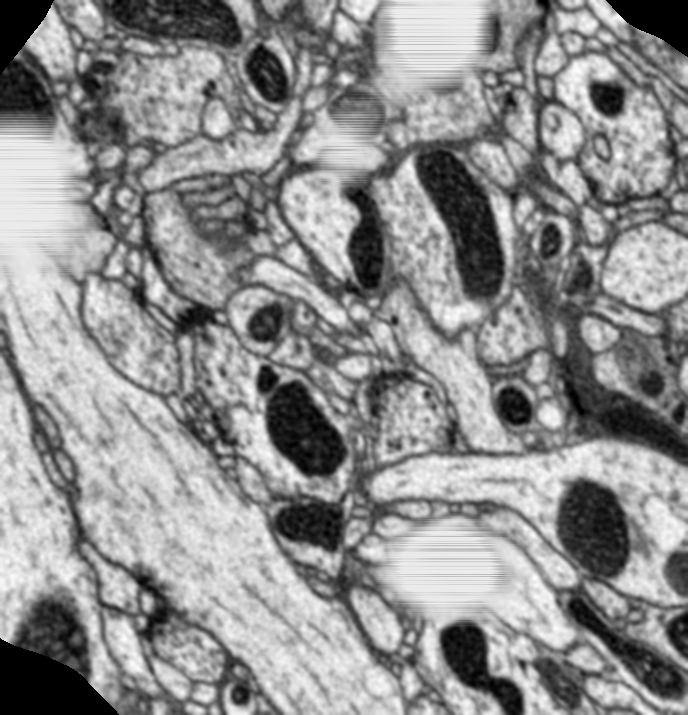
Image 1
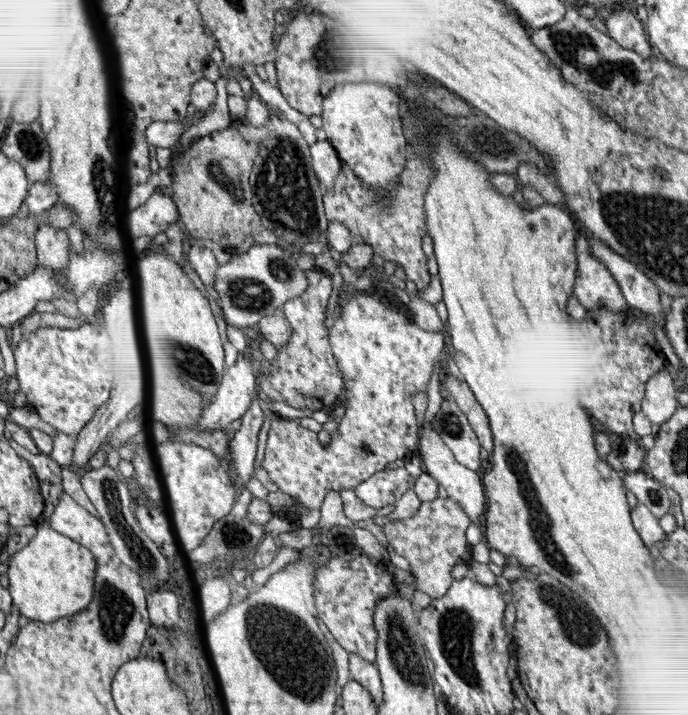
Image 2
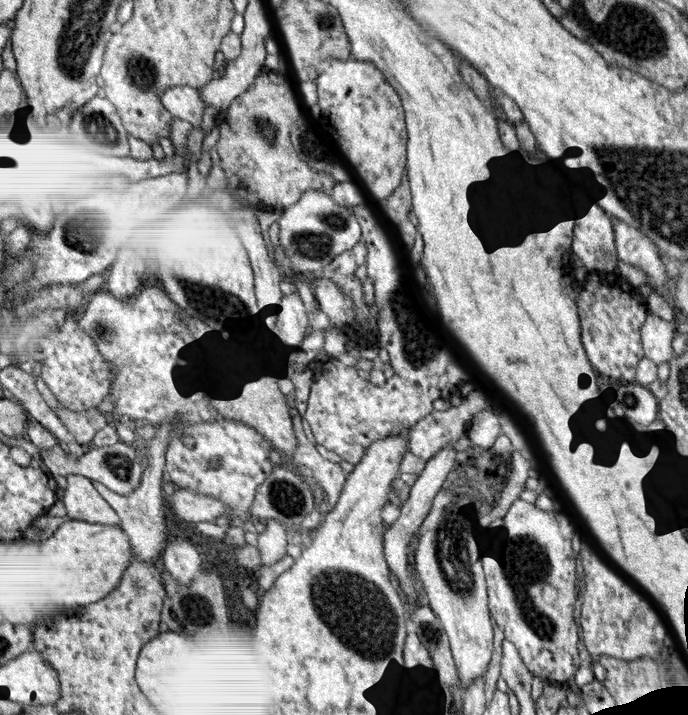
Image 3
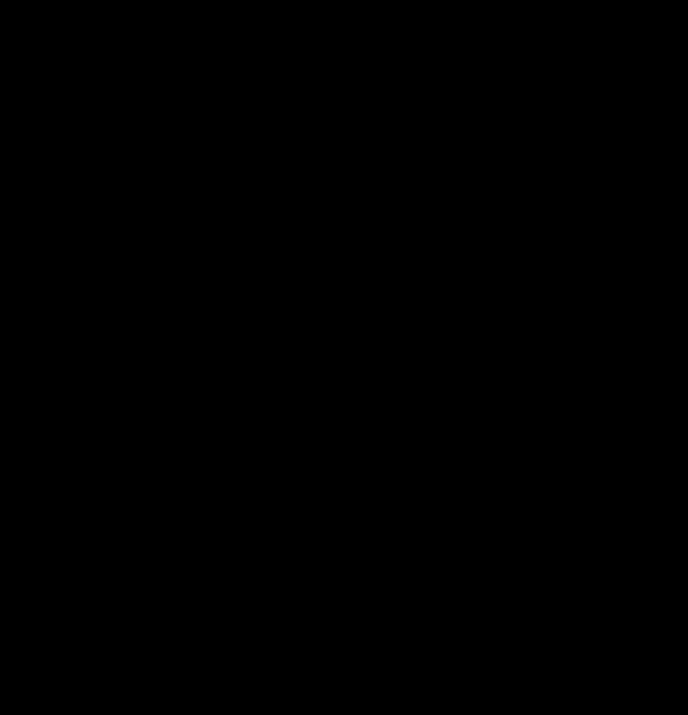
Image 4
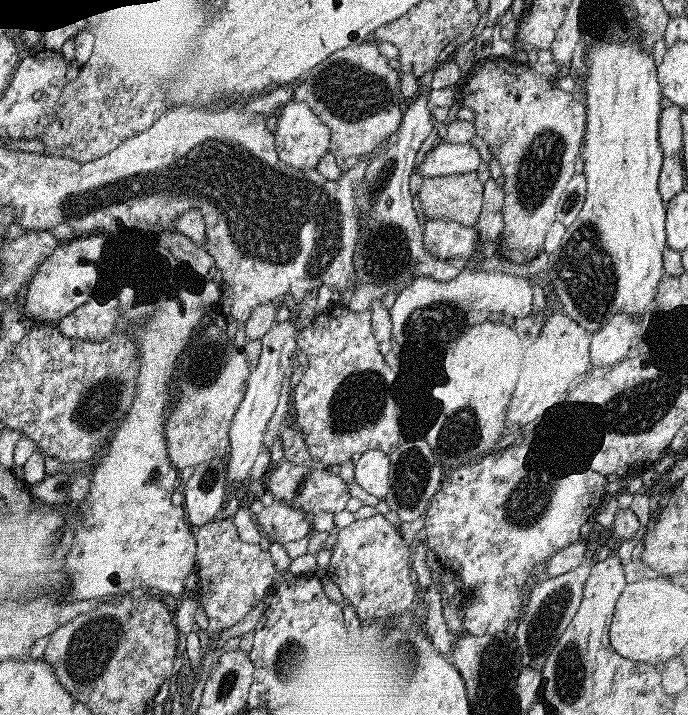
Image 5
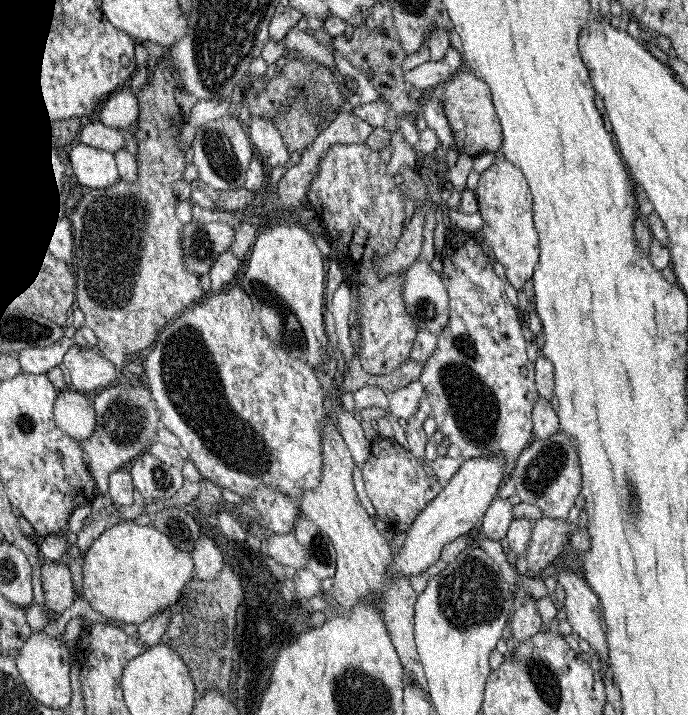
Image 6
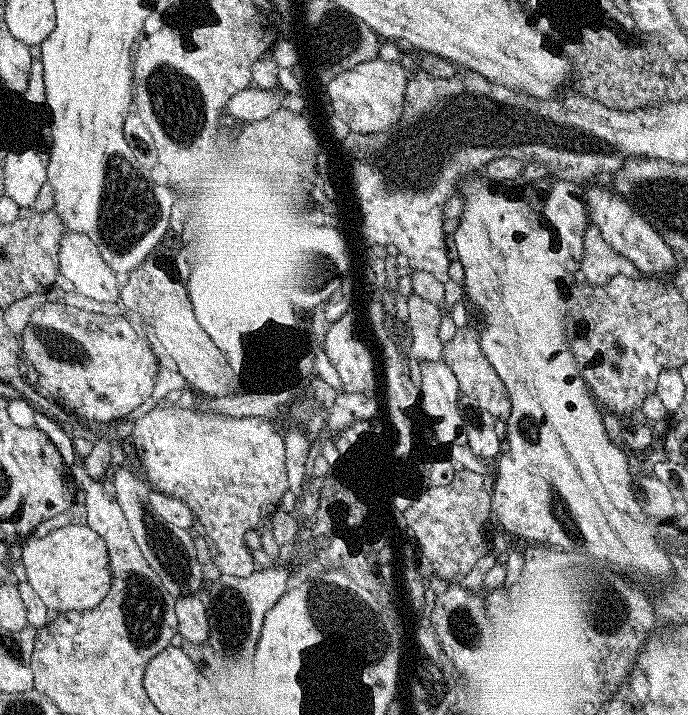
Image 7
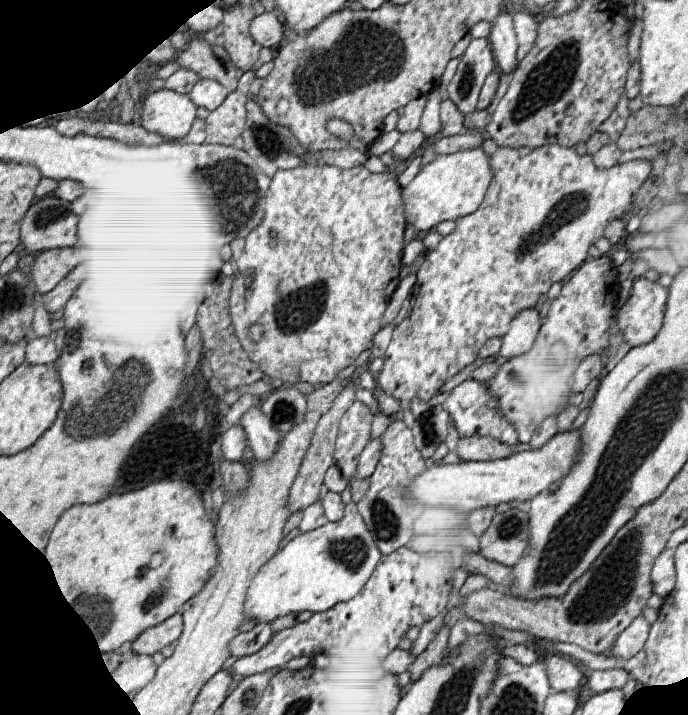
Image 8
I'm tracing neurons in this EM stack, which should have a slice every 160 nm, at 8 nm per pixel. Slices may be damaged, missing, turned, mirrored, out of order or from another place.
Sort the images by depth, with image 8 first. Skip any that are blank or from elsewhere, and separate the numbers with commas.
8, 6, 1, 3, 2, 7, 5

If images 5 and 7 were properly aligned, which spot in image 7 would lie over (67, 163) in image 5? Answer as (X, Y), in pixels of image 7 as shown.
(617, 101)

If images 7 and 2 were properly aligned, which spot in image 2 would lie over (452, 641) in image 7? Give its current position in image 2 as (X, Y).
(427, 654)

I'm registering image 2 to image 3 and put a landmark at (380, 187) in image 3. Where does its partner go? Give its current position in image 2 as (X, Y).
(395, 222)

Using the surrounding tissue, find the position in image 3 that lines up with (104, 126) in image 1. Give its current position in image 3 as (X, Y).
(231, 4)

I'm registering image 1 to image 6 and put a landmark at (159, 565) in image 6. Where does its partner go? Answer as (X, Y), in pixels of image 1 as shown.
(622, 300)

